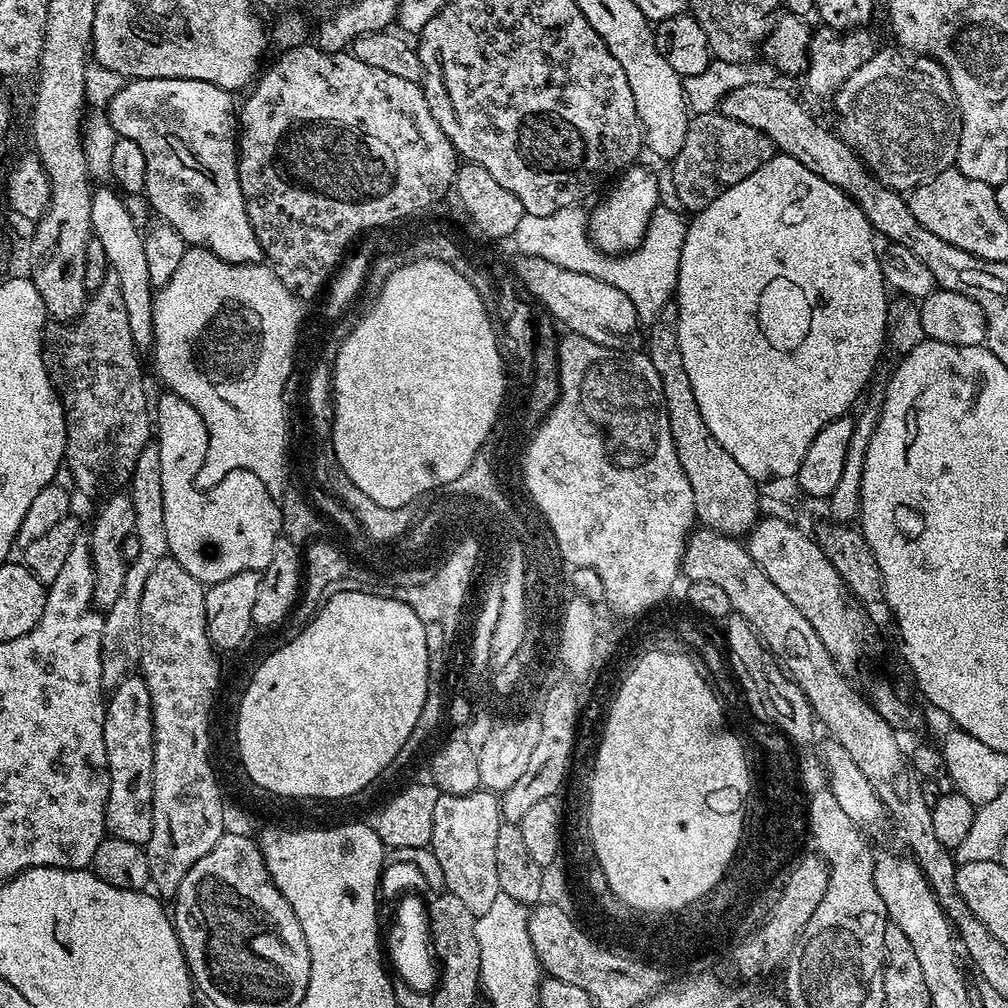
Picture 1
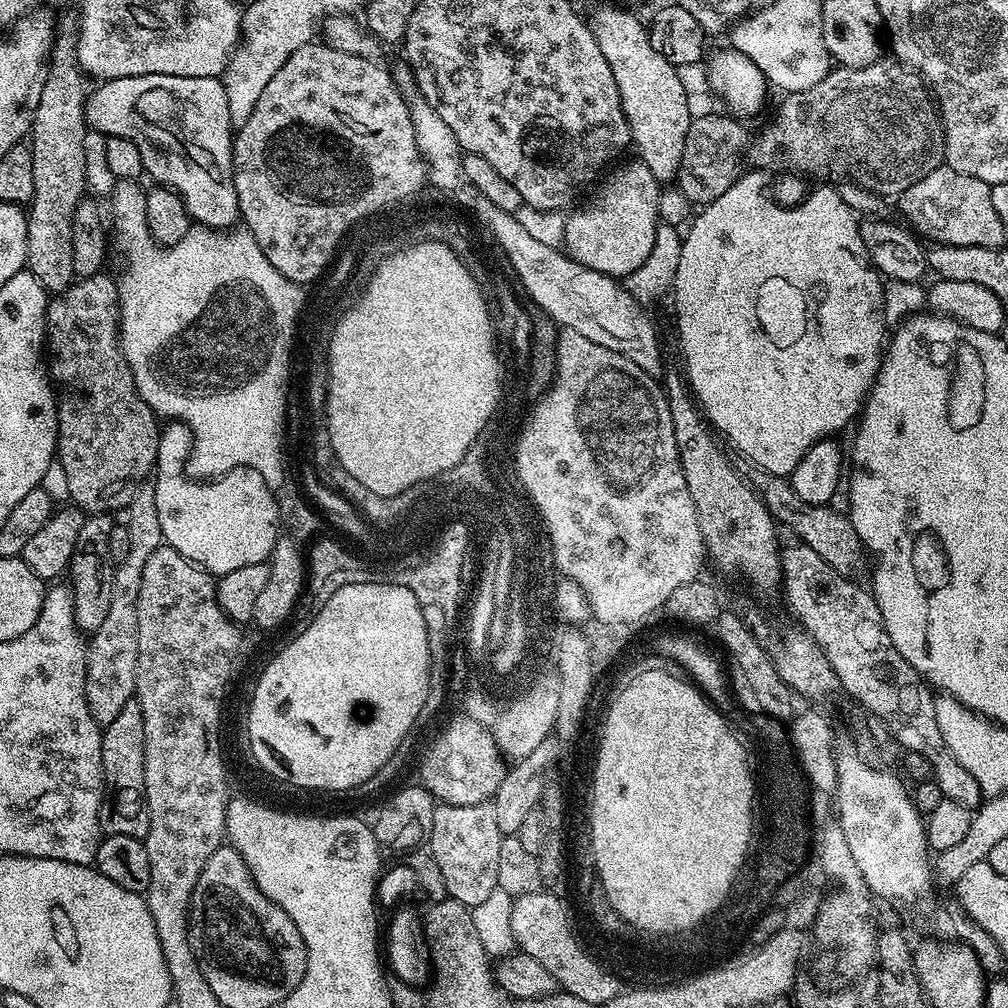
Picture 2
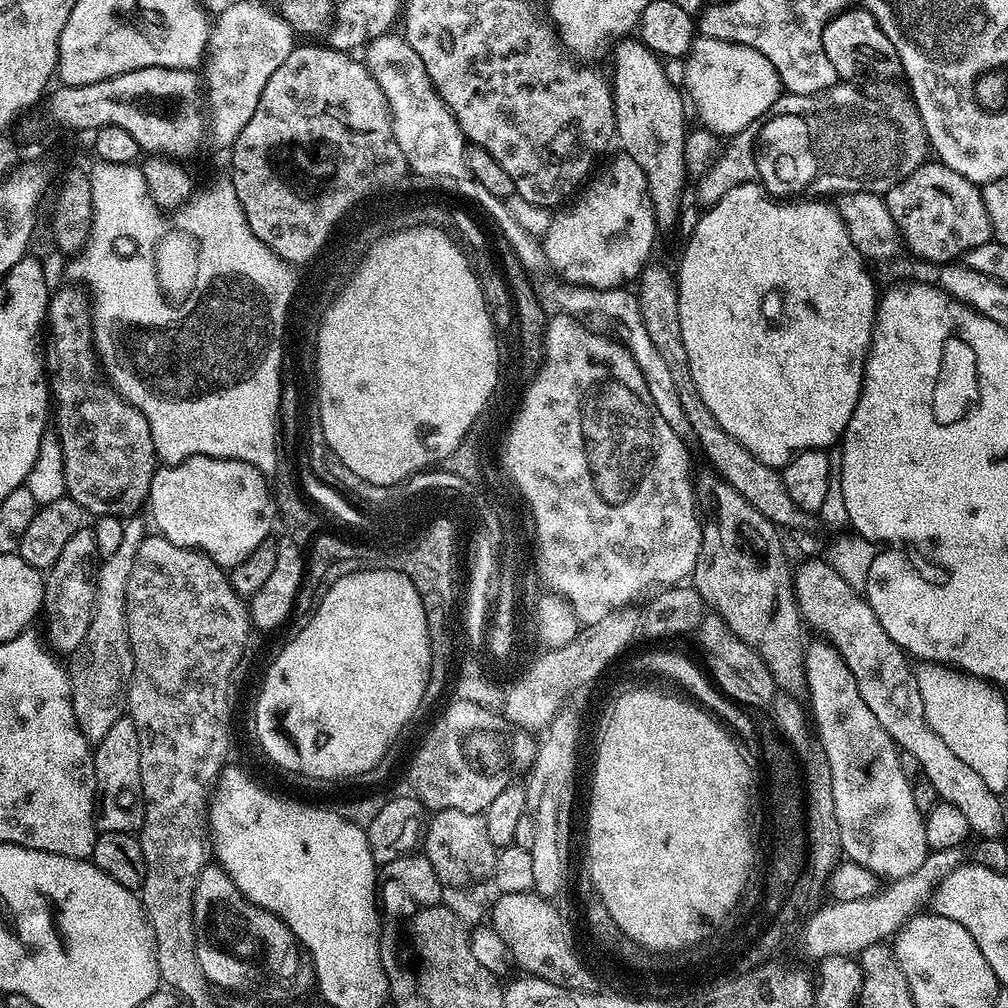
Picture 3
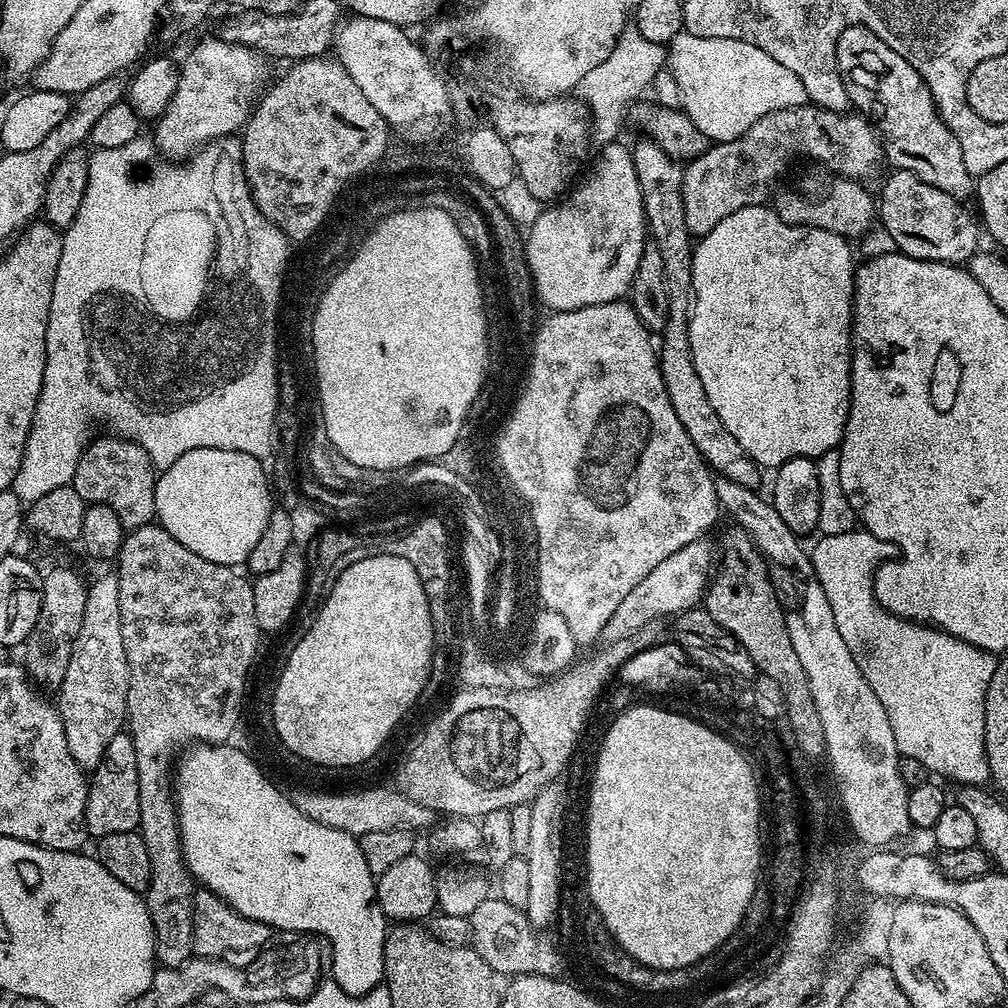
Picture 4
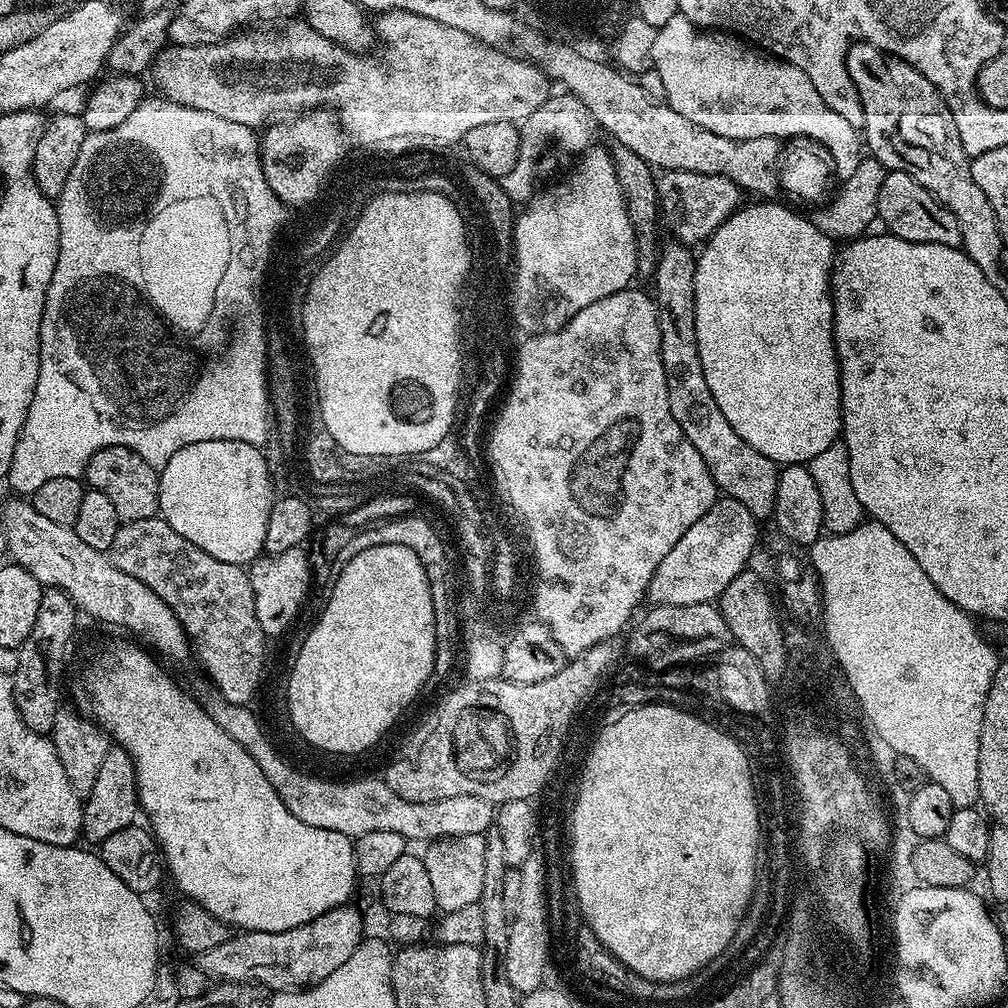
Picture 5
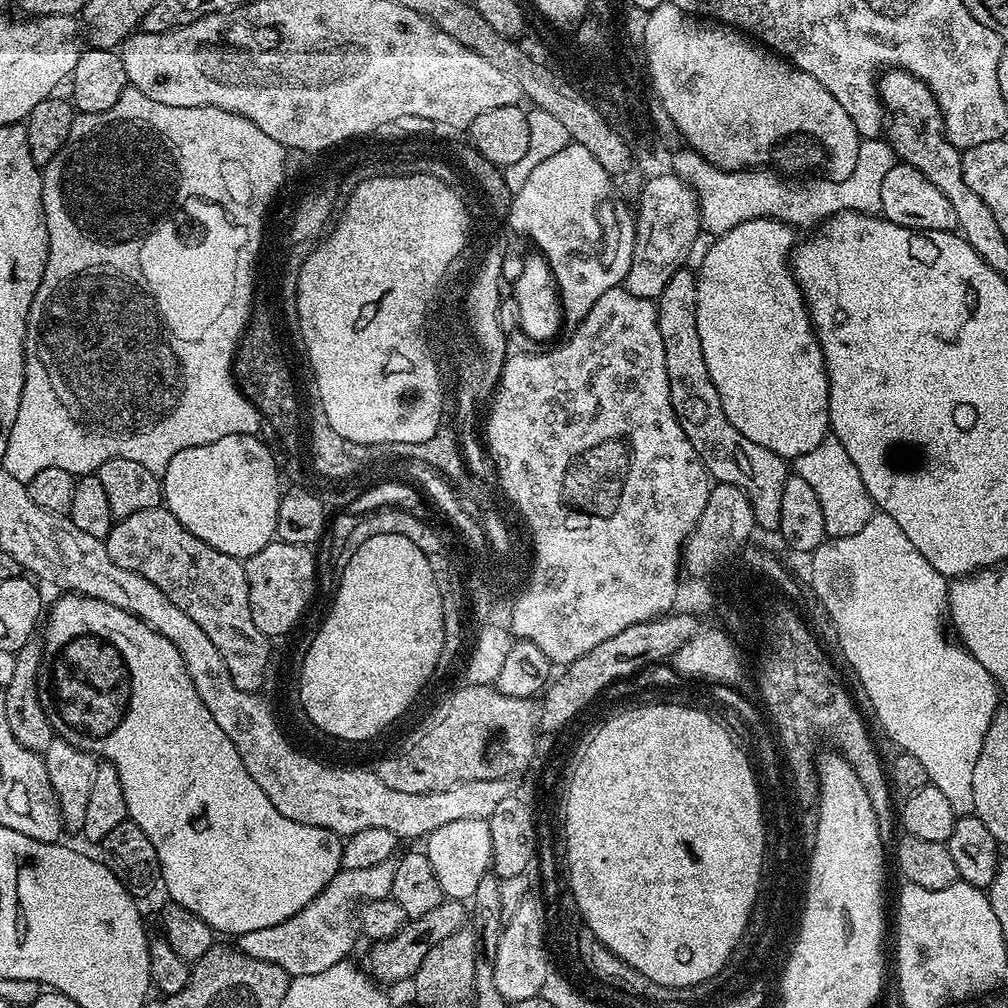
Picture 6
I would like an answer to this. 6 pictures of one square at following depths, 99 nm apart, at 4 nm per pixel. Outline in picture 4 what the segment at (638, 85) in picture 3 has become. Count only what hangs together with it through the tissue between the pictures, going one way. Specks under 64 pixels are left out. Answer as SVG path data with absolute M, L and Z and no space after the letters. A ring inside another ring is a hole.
M640 138L636 145L631 145L630 151L634 170L638 174L638 186L642 190L646 232L658 246L666 272L666 285L669 287L669 313L666 314L663 331L658 336L658 359L670 406L674 406L674 414L678 414L678 422L682 422L690 442L694 442L700 456L715 473L738 482L738 486L759 489L762 475L760 465L748 457L746 450L738 446L734 434L722 426L718 414L714 414L714 406L710 406L710 398L706 398L702 378L698 378L698 370L694 370L688 337L694 240L687 228L686 212L683 210L684 169L650 139Z

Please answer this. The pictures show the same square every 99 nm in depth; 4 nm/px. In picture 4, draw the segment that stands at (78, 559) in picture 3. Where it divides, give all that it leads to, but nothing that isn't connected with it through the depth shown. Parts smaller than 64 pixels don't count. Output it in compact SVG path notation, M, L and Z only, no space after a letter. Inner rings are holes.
M52 568L49 572L45 571L43 577L42 606L38 610L38 622L34 622L34 630L30 630L28 639L22 645L22 664L29 677L41 689L56 690L62 678L66 678L66 666L70 666L70 654L74 650L76 635L78 630L82 630L88 584L72 568Z

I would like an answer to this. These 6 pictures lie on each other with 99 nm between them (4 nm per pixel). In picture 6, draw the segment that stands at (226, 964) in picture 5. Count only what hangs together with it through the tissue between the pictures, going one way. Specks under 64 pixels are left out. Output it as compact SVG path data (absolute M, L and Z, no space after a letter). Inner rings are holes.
M389 858L374 866L337 872L336 877L324 887L324 890L305 908L298 910L298 914L281 920L278 926L250 930L242 934L238 938L239 951L245 952L250 958L282 966L282 970L288 973L289 977L320 974L324 970L330 970L330 966L347 959L356 944L357 925L353 920L354 910L352 912L348 905L343 904L344 900L371 902L389 899L394 886L395 869L396 860Z

